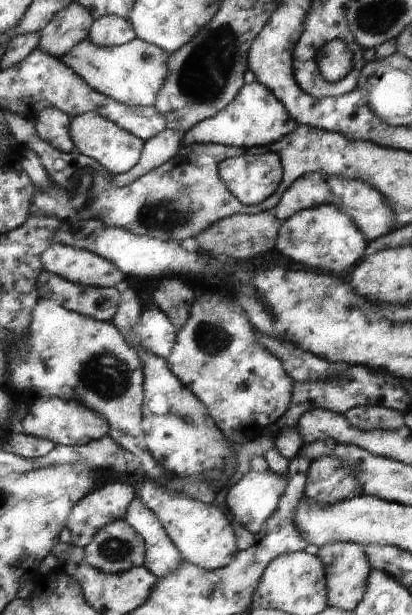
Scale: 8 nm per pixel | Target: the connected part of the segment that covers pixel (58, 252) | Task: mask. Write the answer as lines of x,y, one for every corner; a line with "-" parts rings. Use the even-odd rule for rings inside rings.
52,243
43,253
44,270
67,281
96,288
112,288
126,283
124,273
107,258
86,249

